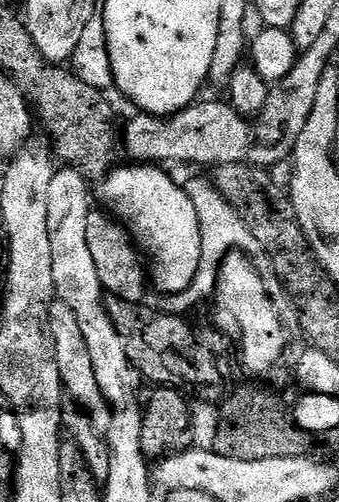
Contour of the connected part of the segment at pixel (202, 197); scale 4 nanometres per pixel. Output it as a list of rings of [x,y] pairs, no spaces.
[[[211,179],[192,180],[189,184],[186,184],[186,191],[190,202],[194,202],[194,210],[198,210],[198,222],[202,234],[202,258],[198,266],[198,274],[192,285],[185,292],[167,297],[167,311],[173,314],[188,314],[188,311],[195,304],[202,303],[207,296],[209,299],[215,293],[220,264],[228,257],[229,252],[239,250],[245,254],[252,254],[252,251],[257,251],[258,248],[252,231],[248,229],[243,218],[236,213],[234,206],[230,206],[230,202],[226,202],[226,198],[222,198],[222,194]]]

